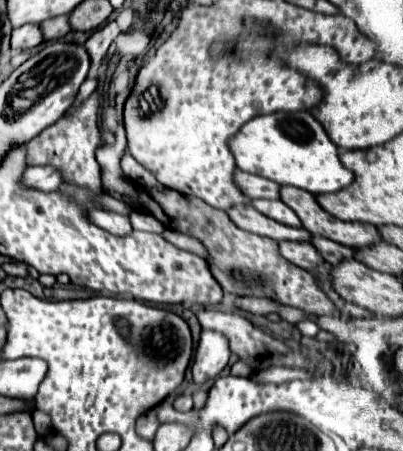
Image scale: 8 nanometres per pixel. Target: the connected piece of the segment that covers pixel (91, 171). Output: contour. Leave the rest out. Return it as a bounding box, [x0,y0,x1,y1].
[25,94,101,194]

